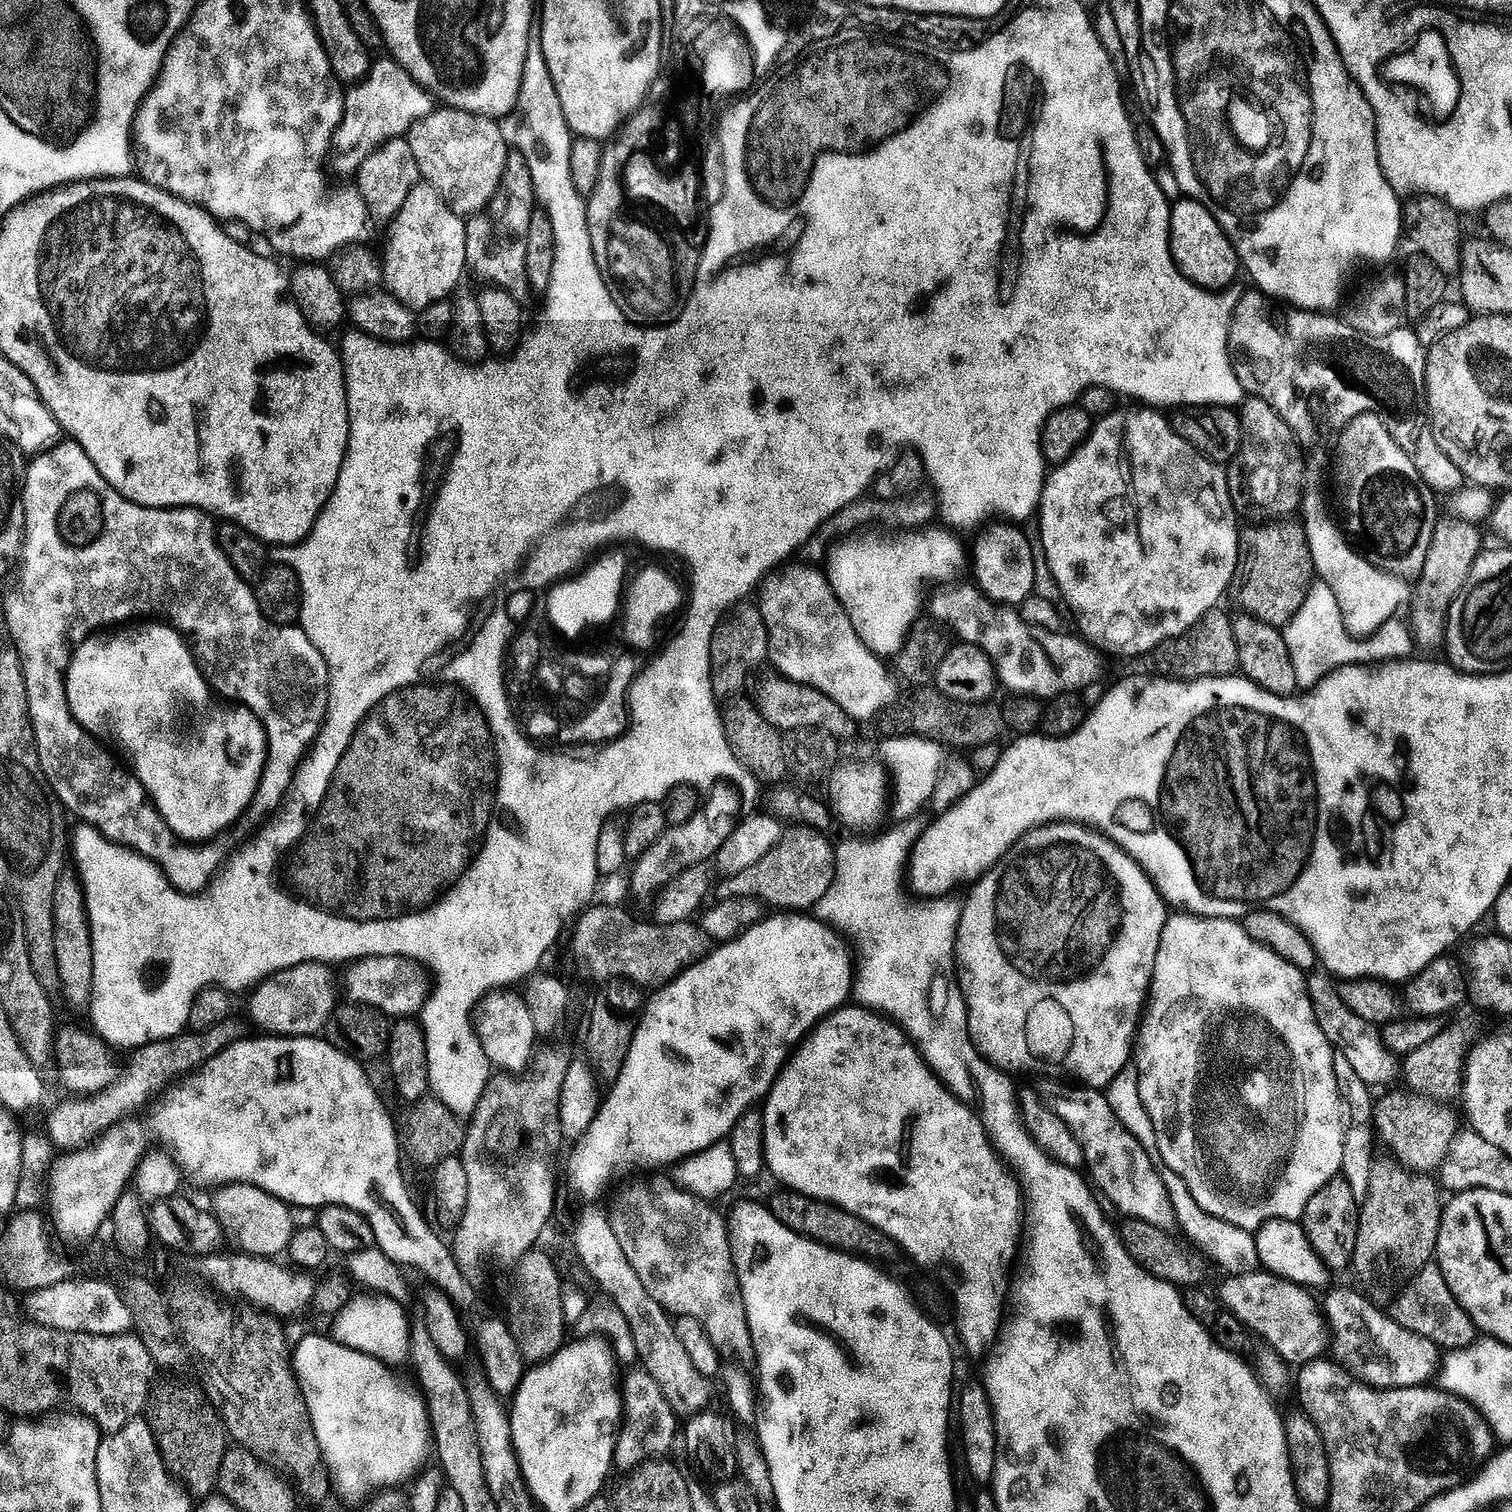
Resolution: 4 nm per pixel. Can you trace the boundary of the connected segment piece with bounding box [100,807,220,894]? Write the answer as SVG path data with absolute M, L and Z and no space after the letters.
M151 807L147 812L142 812L138 816L134 816L134 822L130 822L126 816L122 816L122 820L118 820L116 826L101 826L100 828L114 830L114 836L118 838L118 842L124 840L124 846L127 842L132 842L134 844L132 851L137 852L145 859L151 860L152 863L161 869L168 882L181 893L198 894L205 891L211 883L212 877L219 871L220 862L217 862L214 858L208 858L208 852L205 849L207 847L202 844L185 844L179 842L176 834L171 828L167 827L167 823L155 807Z

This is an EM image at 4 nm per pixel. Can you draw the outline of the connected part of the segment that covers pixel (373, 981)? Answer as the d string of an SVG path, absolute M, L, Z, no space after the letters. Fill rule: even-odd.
M403 956L367 958L353 963L350 969L352 970L348 974L348 1000L353 1005L371 1010L384 1018L392 1016L393 1021L421 1015L430 995L430 976L416 961L405 960Z

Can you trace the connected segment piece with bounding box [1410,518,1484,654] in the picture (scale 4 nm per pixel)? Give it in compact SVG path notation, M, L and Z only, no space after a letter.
M1452 518L1452 520L1439 521L1433 529L1433 540L1429 544L1428 553L1425 556L1425 564L1422 566L1419 579L1414 584L1414 597L1416 601L1412 604L1412 622L1410 620L1411 635L1414 637L1415 647L1425 648L1425 653L1432 654L1435 648L1438 650L1445 647L1445 632L1448 624L1448 611L1452 603L1465 591L1472 572L1472 567L1476 564L1476 559L1480 556L1480 547L1484 544L1484 536L1481 529L1475 524L1468 524L1465 519Z

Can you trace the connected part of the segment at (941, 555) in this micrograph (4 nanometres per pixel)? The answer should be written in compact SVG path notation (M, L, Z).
M927 526L919 531L864 530L841 539L827 553L826 580L832 583L830 592L836 596L842 612L848 615L857 638L865 644L864 648L877 658L899 657L910 633L917 627L920 607L923 604L925 607L924 583L933 580L936 584L944 584L940 586L951 585L951 580L963 570L964 564L966 568L966 548L960 545L960 540L956 537L959 535L953 534L944 526L934 527Z

